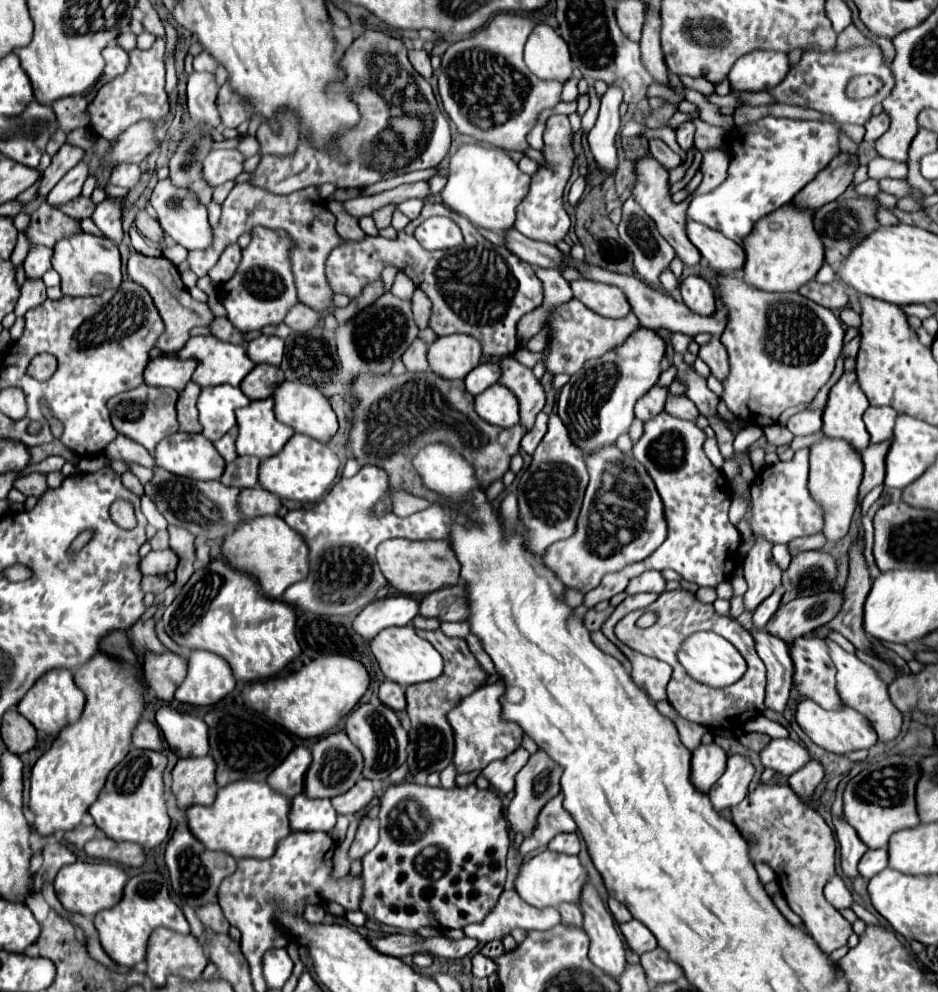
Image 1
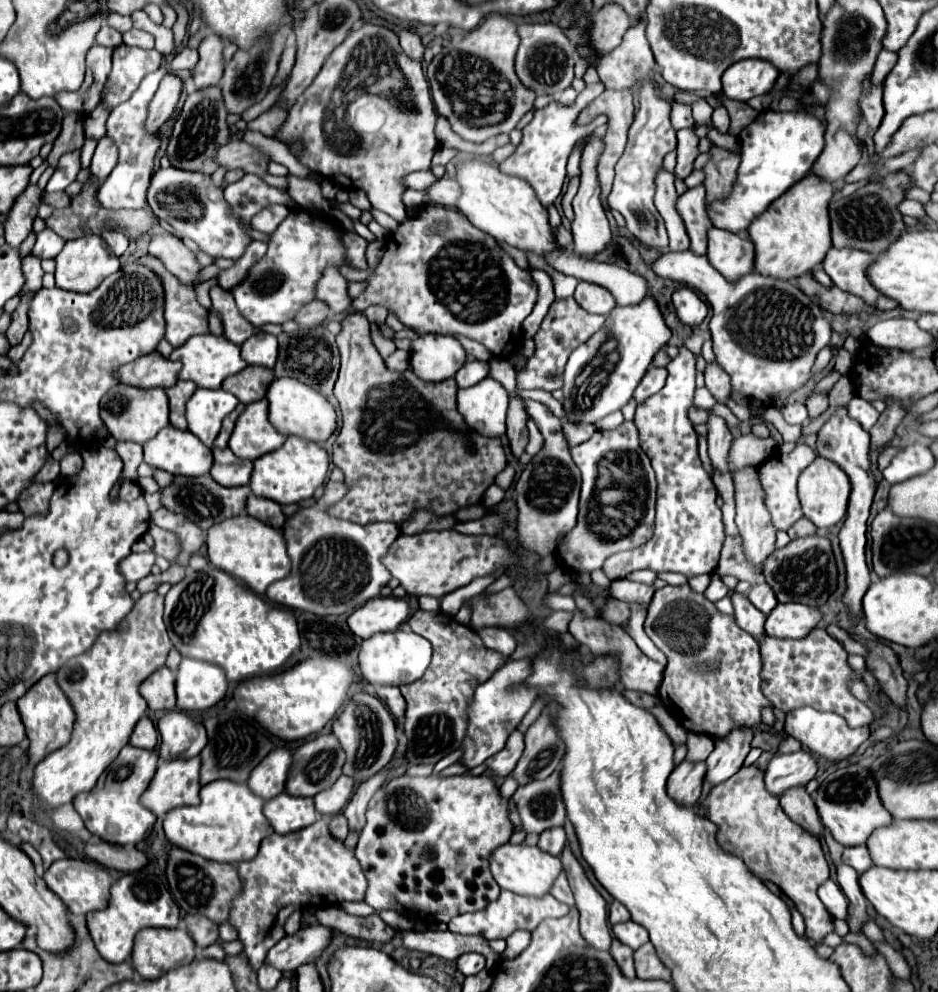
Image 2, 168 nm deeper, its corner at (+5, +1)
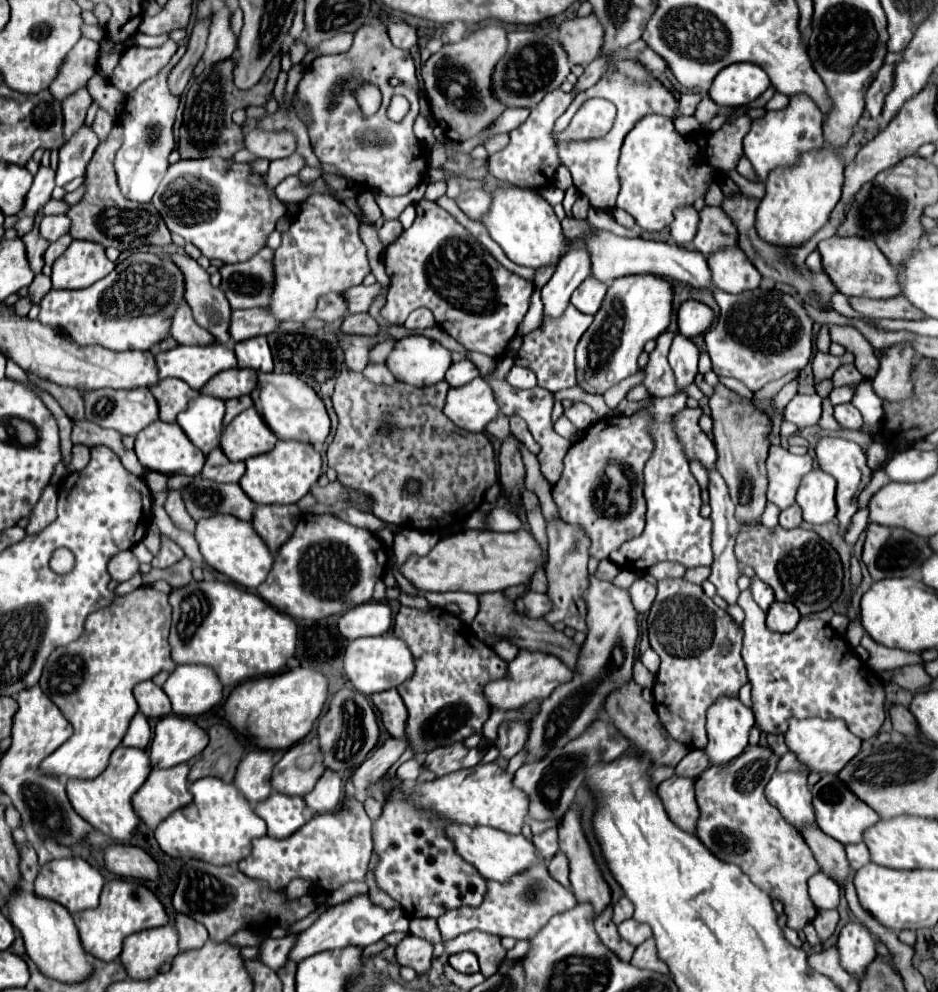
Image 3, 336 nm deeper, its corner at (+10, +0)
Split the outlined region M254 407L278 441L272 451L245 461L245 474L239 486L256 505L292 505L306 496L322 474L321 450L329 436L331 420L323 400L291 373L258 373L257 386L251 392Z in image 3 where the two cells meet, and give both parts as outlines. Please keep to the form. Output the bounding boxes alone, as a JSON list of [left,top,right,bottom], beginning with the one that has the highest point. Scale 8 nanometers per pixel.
[[250,371,331,447],[238,439,324,505]]

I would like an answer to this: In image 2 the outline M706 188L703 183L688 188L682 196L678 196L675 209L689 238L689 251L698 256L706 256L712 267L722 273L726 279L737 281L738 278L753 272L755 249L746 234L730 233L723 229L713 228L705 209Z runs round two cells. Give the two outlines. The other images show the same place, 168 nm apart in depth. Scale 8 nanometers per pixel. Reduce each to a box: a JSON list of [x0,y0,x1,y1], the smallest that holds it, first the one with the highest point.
[[675,183,713,256],[706,228,755,279]]

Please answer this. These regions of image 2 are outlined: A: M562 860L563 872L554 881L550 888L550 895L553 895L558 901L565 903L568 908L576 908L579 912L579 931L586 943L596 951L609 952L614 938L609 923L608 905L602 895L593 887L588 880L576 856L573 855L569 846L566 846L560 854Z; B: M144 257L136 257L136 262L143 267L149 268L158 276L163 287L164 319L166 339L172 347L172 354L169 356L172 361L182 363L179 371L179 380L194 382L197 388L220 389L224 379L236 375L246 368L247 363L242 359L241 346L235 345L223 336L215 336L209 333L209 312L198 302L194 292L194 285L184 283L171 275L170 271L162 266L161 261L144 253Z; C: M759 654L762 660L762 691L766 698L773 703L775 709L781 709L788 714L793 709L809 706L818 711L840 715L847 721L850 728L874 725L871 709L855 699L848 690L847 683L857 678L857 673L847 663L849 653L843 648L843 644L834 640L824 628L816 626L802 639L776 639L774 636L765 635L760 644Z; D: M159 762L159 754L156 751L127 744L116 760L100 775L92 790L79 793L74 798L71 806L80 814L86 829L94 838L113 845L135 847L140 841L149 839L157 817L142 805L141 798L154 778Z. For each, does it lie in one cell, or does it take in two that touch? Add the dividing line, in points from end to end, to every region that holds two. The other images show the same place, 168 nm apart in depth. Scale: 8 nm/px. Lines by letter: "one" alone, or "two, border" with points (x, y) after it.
A: two, border (563, 872), (572, 893), (575, 907)
B: two, border (208, 333), (194, 334), (175, 348)
C: one
D: one

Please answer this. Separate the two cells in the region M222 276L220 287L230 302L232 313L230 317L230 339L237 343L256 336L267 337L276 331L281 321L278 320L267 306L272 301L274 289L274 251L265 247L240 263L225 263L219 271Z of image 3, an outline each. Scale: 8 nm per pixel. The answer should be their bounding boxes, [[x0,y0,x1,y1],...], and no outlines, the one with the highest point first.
[[219,247,274,310],[230,307,281,343]]

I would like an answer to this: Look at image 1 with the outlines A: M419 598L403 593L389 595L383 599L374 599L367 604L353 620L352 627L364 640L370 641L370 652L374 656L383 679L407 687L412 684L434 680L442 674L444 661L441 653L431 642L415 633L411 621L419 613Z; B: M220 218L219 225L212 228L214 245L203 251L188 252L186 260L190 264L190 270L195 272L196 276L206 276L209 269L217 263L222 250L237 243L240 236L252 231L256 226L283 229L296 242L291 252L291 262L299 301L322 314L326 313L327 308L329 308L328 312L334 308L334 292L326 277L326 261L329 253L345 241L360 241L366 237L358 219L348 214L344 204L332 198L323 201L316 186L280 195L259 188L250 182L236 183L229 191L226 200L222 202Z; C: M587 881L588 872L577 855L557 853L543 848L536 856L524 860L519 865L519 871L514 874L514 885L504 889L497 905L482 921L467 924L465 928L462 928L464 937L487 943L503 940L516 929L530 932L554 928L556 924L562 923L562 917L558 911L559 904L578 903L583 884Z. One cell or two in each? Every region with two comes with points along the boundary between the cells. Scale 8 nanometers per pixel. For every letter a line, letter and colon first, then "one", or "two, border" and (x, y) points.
A: two, border (410, 624), (386, 627), (369, 640)
B: two, border (326, 201), (328, 210), (334, 216), (336, 231), (346, 240)
C: two, border (512, 887), (523, 899), (536, 907), (557, 907)

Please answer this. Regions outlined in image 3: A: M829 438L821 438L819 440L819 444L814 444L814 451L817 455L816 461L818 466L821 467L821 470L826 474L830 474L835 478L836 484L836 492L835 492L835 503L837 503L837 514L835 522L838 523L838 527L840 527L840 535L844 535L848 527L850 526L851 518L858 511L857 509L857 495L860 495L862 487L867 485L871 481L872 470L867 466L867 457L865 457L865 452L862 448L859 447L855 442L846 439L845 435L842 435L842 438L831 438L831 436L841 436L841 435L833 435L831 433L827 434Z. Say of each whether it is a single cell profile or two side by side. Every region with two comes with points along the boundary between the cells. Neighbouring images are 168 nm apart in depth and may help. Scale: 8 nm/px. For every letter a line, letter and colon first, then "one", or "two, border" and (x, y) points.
A: one

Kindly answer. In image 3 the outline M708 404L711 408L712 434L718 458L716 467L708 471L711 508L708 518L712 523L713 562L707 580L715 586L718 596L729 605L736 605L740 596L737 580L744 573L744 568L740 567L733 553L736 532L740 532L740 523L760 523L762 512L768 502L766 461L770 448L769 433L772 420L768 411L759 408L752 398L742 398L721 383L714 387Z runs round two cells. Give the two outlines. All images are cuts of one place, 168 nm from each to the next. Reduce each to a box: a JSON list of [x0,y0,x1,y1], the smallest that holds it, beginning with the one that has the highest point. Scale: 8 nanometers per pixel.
[[708,383,771,524],[707,467,744,605]]

